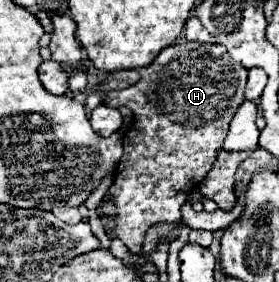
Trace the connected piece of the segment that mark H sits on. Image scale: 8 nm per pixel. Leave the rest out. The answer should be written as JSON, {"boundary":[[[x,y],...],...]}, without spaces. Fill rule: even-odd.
{"boundary":[[[179,41],[165,47],[155,61],[149,67],[139,69],[139,73],[141,81],[137,81],[133,87],[105,95],[105,103],[109,107],[129,107],[135,121],[123,139],[123,157],[115,171],[115,179],[103,197],[103,203],[115,203],[115,221],[107,221],[107,217],[101,215],[105,233],[121,239],[135,253],[143,253],[143,241],[149,227],[155,223],[179,223],[181,205],[193,191],[197,191],[199,183],[211,171],[217,153],[223,149],[229,123],[239,105],[245,101],[247,83],[247,69],[233,61],[223,45],[199,41]]]}

